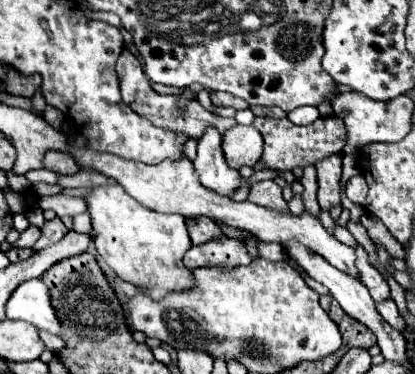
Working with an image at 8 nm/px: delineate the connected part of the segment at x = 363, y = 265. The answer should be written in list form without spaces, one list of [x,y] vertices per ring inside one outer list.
[[[353,246],[355,248],[355,256],[357,256],[357,270],[359,270],[359,280],[367,286],[371,298],[375,302],[379,300],[385,300],[389,298],[389,286],[385,282],[385,278],[369,264],[369,258],[367,258],[367,252],[363,246]]]

